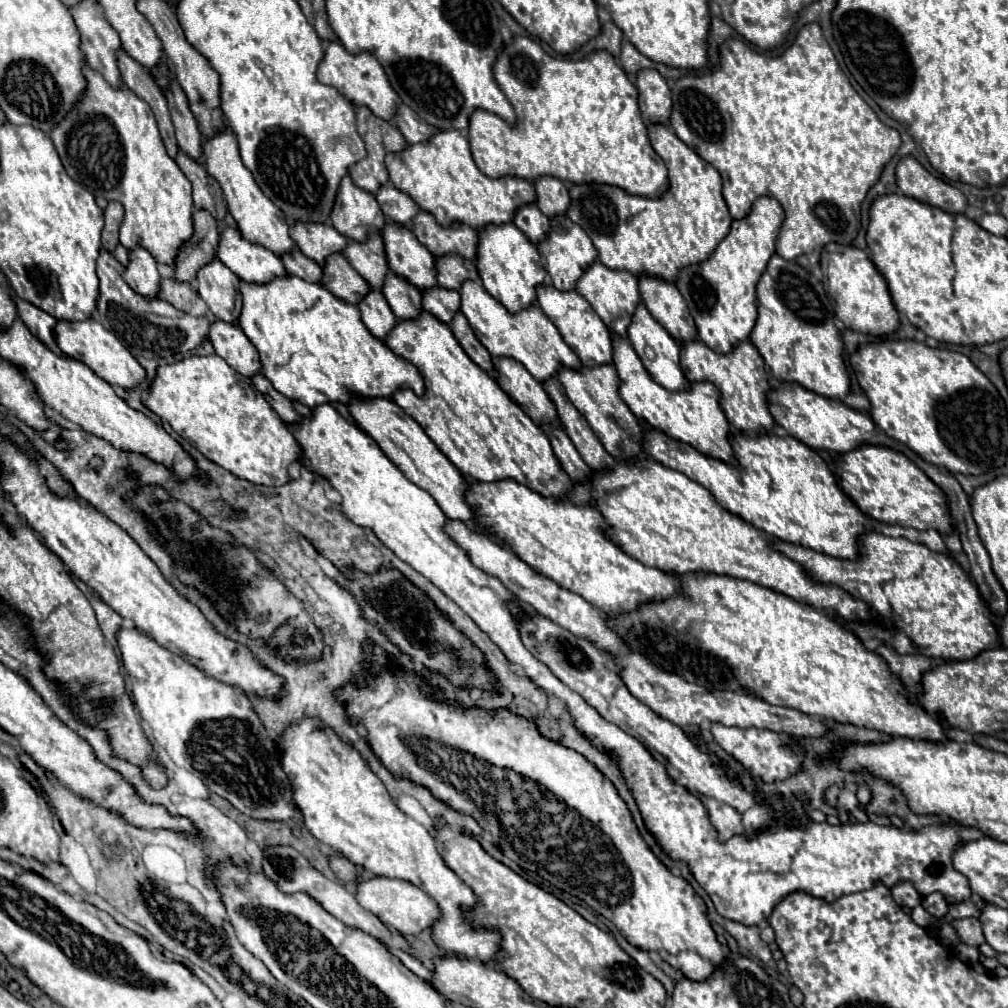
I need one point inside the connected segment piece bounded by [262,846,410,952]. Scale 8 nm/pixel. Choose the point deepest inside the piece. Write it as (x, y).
(291, 870)

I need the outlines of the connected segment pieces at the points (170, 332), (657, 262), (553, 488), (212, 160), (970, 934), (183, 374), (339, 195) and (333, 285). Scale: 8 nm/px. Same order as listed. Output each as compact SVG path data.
M100 248L96 264L96 274L100 280L100 324L108 332L112 332L136 358L168 358L174 354L188 354L208 336L208 316L192 318L160 298L148 298L134 292L122 278L124 266L116 260L116 256L110 250Z
M652 122L648 138L654 152L668 168L668 188L658 198L634 196L610 184L570 184L568 218L576 222L592 240L598 260L614 270L628 270L634 276L646 272L664 280L674 280L678 268L702 262L728 234L732 220L722 198L720 172L702 160L690 146L674 136L670 126Z
M422 310L416 318L398 320L384 344L414 364L426 386L422 396L416 396L410 388L400 388L392 394L392 400L424 428L430 440L462 474L482 482L514 478L544 496L566 496L572 482L558 464L548 438L502 392L496 380L458 348L458 340L454 340L444 322Z
M222 128L212 138L204 138L202 154L204 154L204 164L210 176L214 176L218 184L222 186L228 210L234 216L236 226L242 232L242 236L246 236L246 240L254 244L266 246L276 256L282 256L282 252L290 252L290 248L296 248L294 240L288 234L288 222L286 222L284 212L260 190L252 172L242 164L240 150L238 150L238 138L234 136L234 132L230 128Z
M974 918L956 920L956 922L952 922L952 926L956 928L962 942L966 942L970 946L982 946L984 944L984 934L982 934L982 922L980 920L974 920Z
M218 354L212 356L190 356L174 364L158 366L156 378L148 388L148 398L142 404L166 420L174 432L178 432L188 444L192 444L202 456L232 472L238 478L244 478L252 484L264 486L282 486L288 478L288 464L300 458L300 446L294 436L288 432L280 416L270 408L262 394L256 396L248 376L236 376L238 372Z
M350 176L340 180L330 218L334 228L352 240L364 240L368 234L376 234L384 224L384 214L376 198L358 188Z
M342 254L328 256L326 264L322 266L324 278L322 284L340 300L348 304L358 304L358 300L368 292L368 282L354 272L354 268L346 262Z

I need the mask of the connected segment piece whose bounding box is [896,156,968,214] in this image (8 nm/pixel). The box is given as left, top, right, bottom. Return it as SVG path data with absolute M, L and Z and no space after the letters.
M904 156L904 158L898 160L898 164L896 164L896 184L902 190L902 194L912 196L920 202L926 202L930 206L942 208L942 210L952 212L952 214L960 214L968 206L966 196L958 188L954 188L954 186L946 184L944 180L932 176L912 156Z

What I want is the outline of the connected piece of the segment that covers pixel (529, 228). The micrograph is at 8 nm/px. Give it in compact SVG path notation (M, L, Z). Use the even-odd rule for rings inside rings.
M524 204L514 220L512 220L528 238L530 242L538 242L542 240L542 236L546 236L546 228L548 228L548 218L534 206L534 204Z

